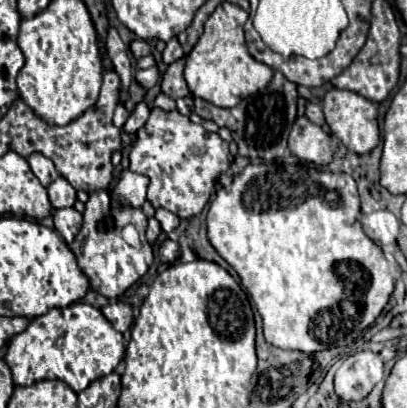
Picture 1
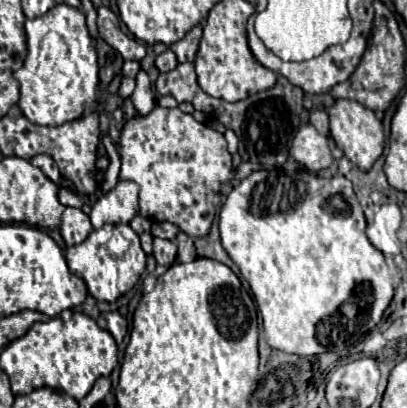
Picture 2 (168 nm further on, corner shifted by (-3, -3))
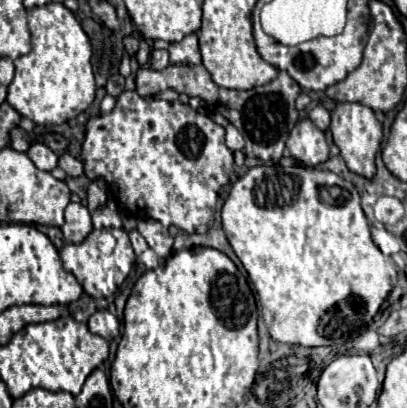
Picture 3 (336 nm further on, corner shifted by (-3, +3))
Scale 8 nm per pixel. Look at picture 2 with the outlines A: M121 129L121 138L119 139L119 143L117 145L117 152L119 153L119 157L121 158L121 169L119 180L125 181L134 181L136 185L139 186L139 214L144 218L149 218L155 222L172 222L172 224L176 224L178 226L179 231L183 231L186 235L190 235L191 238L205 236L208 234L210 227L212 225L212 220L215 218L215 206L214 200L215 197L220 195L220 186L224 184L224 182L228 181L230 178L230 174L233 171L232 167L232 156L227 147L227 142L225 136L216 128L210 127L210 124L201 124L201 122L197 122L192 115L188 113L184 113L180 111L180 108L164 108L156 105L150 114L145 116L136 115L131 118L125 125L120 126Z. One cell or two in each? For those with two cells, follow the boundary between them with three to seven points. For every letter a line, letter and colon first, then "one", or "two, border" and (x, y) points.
A: one

